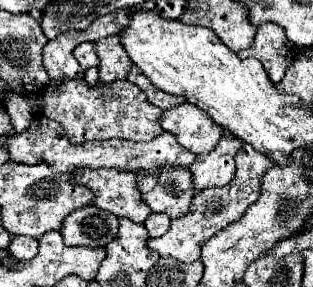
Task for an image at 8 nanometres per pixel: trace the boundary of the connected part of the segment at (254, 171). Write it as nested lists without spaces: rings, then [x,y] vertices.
[[[243,144],[241,150],[237,152],[237,172],[235,178],[221,188],[207,188],[203,192],[197,192],[191,200],[191,208],[189,214],[173,220],[171,228],[167,230],[167,234],[163,234],[161,238],[149,240],[149,248],[159,252],[159,256],[163,258],[177,258],[181,262],[195,262],[201,254],[201,246],[203,242],[207,242],[211,236],[215,236],[221,228],[225,228],[227,224],[239,220],[247,208],[259,198],[261,194],[261,178],[263,174],[275,166],[275,162],[271,158],[267,158],[265,154],[257,152],[255,148],[251,148],[251,144]]]

